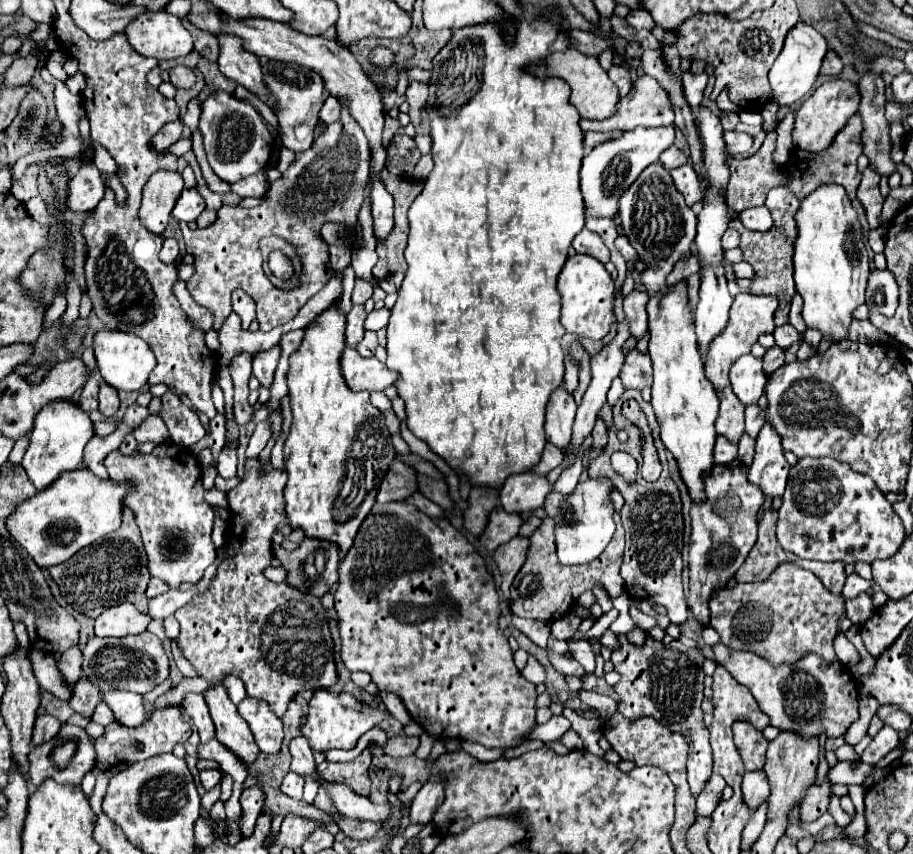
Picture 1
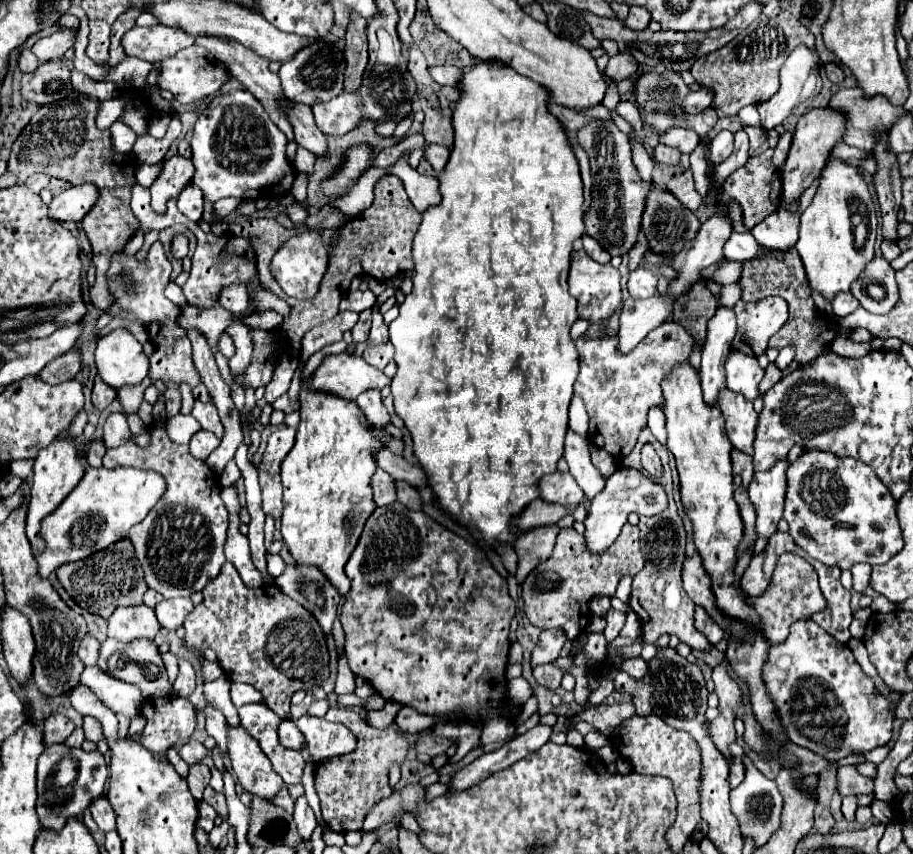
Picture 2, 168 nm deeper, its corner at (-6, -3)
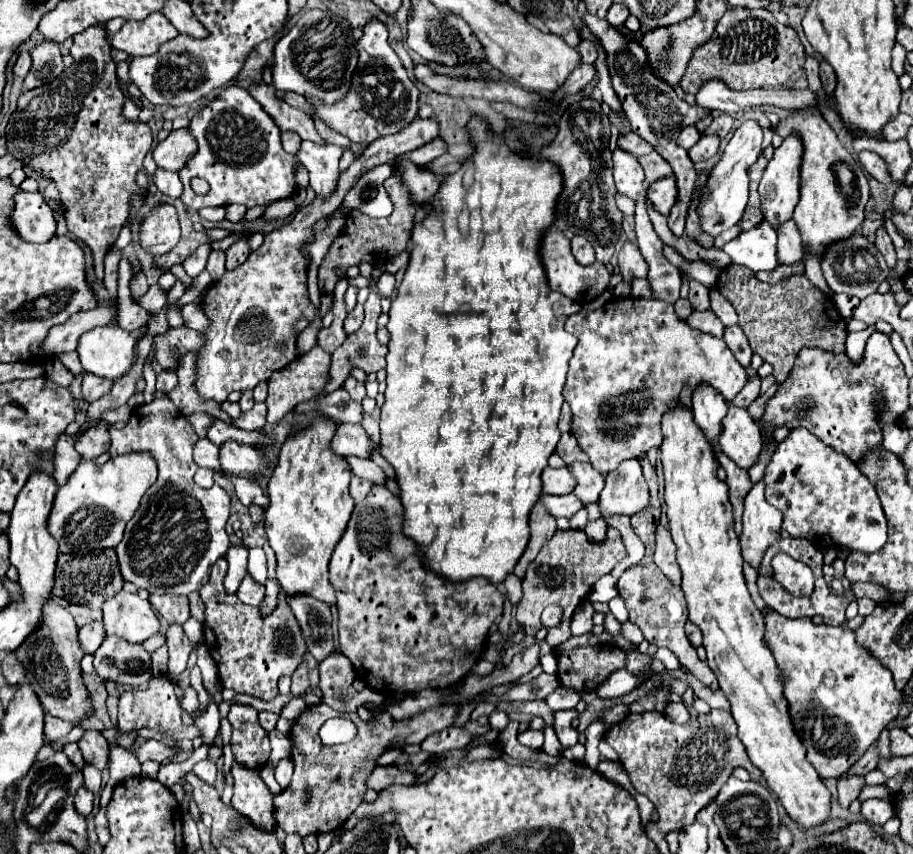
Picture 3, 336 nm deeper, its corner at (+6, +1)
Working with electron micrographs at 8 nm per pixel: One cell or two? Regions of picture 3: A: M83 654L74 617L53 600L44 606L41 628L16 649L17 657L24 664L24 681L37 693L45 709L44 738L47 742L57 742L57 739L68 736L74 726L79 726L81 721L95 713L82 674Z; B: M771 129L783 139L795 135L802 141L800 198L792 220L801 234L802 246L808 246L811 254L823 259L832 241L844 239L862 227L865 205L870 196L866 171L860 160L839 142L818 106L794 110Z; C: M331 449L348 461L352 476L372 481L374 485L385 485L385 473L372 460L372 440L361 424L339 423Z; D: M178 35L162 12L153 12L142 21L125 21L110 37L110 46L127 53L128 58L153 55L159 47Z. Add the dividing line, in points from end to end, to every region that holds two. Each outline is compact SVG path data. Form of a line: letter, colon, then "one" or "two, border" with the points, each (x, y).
A: two, border (46, 713), (49, 712), (58, 718), (68, 720), (73, 726)
B: one
C: two, border (344, 457), (353, 455), (371, 459)
D: one

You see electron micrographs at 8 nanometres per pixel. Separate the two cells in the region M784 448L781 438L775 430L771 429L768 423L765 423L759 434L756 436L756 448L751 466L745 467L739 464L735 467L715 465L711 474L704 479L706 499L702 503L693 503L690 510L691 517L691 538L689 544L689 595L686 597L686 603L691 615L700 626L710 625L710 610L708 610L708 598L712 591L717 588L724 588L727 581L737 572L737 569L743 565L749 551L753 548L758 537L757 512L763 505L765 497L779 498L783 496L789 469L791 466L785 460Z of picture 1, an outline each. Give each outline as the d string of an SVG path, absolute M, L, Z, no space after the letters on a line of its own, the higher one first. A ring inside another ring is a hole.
M765 423L756 436L756 448L753 463L748 466L748 481L760 489L767 498L783 496L789 469L785 460L781 438L775 430Z
M739 464L735 467L715 465L711 474L704 479L706 499L702 503L693 503L690 510L691 517L691 538L689 544L689 595L686 603L691 615L700 626L710 625L710 610L708 610L708 598L712 591L717 588L724 588L727 581L743 565L749 551L753 548L758 537L757 512L763 505L765 497L760 489L751 485L748 481L748 467Z

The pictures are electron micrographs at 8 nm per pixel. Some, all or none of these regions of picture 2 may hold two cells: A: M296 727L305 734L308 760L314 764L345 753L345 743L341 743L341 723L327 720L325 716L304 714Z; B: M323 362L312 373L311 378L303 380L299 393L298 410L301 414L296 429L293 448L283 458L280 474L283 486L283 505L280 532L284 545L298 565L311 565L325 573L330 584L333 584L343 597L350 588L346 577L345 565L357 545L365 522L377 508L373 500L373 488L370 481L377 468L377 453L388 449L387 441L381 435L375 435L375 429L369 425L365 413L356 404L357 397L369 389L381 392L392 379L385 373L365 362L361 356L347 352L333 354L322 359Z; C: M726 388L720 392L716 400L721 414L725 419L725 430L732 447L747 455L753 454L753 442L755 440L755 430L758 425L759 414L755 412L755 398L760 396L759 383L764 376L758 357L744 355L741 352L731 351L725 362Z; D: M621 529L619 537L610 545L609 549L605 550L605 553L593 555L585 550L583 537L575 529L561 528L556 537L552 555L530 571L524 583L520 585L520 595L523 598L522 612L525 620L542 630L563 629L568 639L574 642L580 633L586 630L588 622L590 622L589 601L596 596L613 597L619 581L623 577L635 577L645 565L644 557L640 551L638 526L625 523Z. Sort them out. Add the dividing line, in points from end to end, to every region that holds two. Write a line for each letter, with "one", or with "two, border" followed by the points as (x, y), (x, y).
A: one
B: two, border (311, 378), (307, 385), (315, 391), (331, 392), (334, 395), (355, 401)
C: two, border (726, 388), (728, 387), (740, 393), (747, 400), (753, 402)
D: one

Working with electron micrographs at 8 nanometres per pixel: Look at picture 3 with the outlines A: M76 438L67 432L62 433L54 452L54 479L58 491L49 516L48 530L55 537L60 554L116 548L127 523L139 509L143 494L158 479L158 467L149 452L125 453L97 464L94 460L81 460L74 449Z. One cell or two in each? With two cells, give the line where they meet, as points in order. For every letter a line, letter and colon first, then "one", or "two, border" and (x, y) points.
A: two, border (82, 460), (65, 483), (58, 488)

